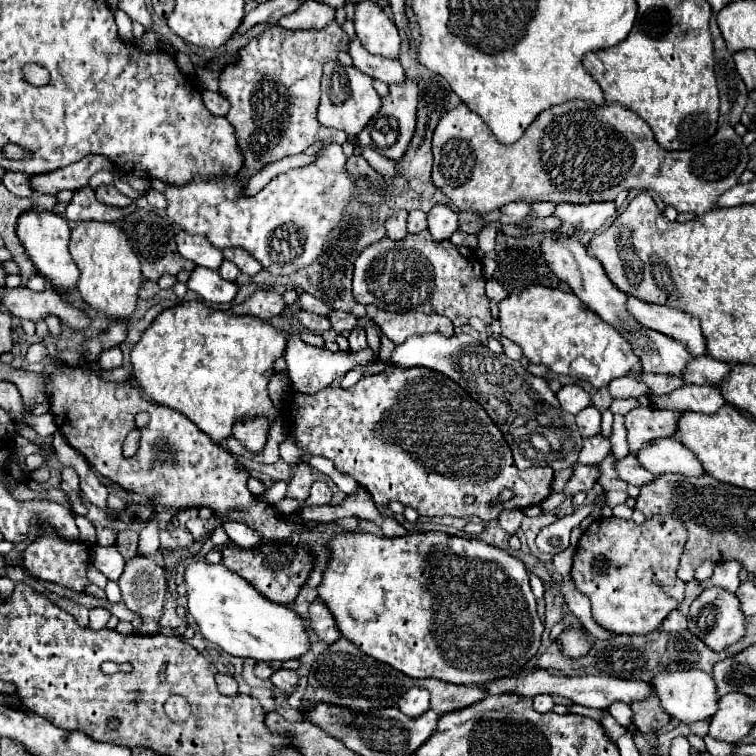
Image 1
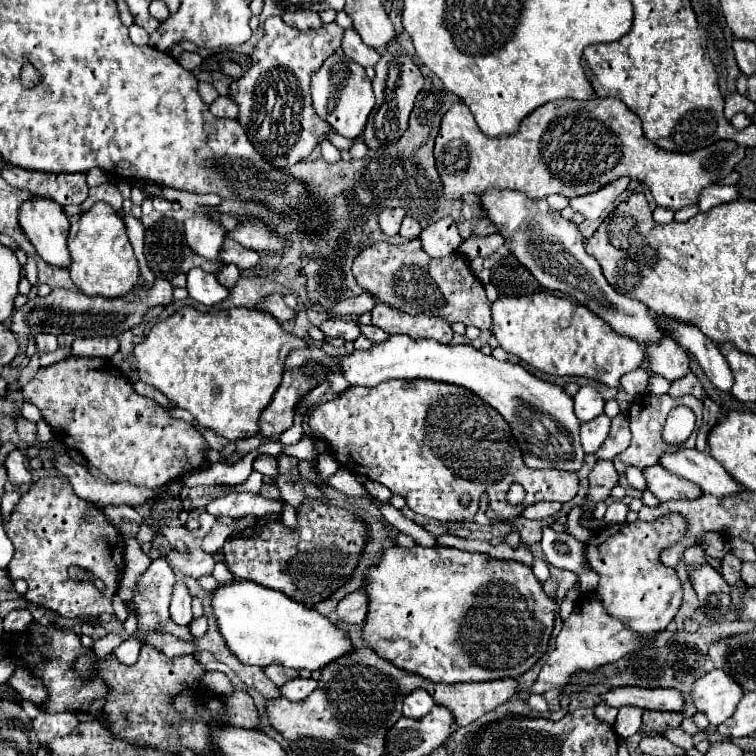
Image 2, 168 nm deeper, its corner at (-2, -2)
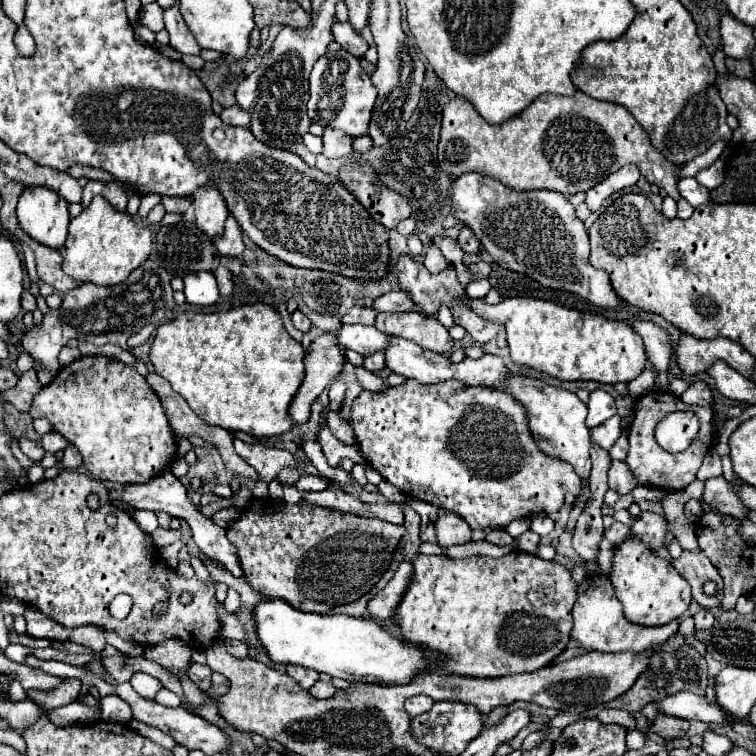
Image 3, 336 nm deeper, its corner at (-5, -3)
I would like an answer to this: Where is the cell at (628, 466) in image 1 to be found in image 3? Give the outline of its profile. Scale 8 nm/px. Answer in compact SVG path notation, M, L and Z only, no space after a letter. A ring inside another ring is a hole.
M722 476L706 480L706 490L702 496L712 508L722 510L724 514L730 514L738 520L746 520L750 508L744 506L742 498L738 496L738 490L732 488Z

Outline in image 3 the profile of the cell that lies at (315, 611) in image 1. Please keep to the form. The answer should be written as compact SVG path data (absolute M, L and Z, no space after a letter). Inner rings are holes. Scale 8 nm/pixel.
M402 562L398 572L394 574L394 578L388 582L388 586L378 594L374 596L370 602L368 602L368 612L372 618L376 620L390 620L394 618L396 614L396 608L398 604L402 602L406 588L410 584L410 576L414 574L414 566L412 562Z

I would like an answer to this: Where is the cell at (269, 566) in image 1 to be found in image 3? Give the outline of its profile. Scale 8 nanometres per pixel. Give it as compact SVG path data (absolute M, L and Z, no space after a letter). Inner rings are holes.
M256 498L228 524L226 536L236 544L244 578L256 592L280 598L302 612L326 614L334 606L358 600L382 578L382 568L388 570L404 526L344 514L306 500L286 504L284 500Z

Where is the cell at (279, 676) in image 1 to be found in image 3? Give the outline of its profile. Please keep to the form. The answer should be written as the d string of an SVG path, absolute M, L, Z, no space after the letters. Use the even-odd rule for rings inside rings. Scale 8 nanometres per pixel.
M318 680L312 688L310 688L310 694L316 696L316 698L330 698L336 694L336 686L332 682L322 682Z

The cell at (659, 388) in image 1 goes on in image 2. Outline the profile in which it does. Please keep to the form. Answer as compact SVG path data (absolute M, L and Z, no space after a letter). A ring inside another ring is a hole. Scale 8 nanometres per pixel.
M689 373L689 375L685 375L685 377L677 379L677 381L671 381L671 389L669 389L667 395L671 395L671 397L695 395L695 397L699 397L699 399L705 399L703 385L699 383L699 379L697 379L693 373Z

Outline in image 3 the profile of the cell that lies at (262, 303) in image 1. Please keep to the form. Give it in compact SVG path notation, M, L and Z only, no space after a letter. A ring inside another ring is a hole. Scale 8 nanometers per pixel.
M296 310L294 314L292 314L292 322L294 322L294 326L302 332L302 334L306 334L306 332L310 332L310 328L312 328L312 322L300 312L300 310Z

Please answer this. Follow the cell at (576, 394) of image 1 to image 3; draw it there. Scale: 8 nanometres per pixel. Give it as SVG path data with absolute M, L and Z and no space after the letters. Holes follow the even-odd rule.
M594 390L590 394L590 402L588 402L588 418L586 418L586 424L588 428L596 428L600 424L604 424L610 416L616 414L616 406L612 410L612 396L604 390Z

